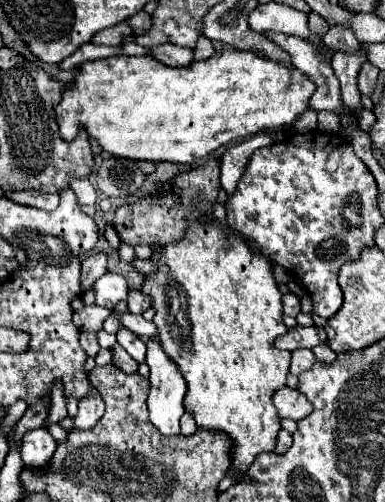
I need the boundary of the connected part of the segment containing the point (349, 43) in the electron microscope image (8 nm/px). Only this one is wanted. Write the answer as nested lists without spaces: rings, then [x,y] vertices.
[[[334,25],[334,27],[330,27],[328,33],[322,37],[322,41],[326,43],[326,47],[332,47],[334,51],[354,53],[356,49],[360,49],[360,43],[356,41],[352,29],[342,27],[342,25]]]

